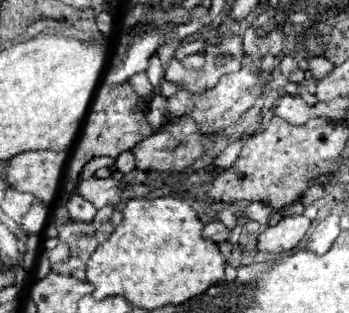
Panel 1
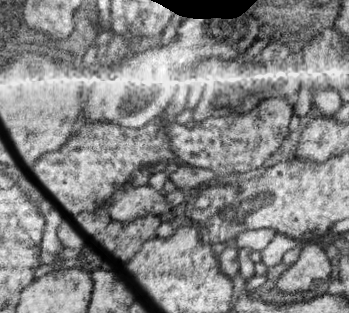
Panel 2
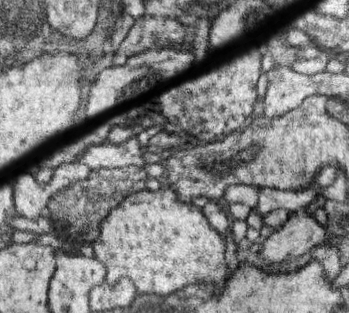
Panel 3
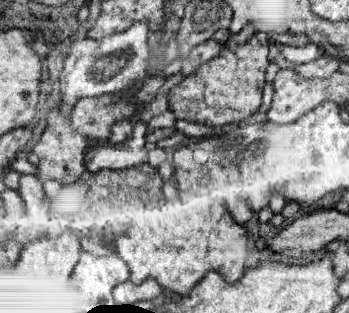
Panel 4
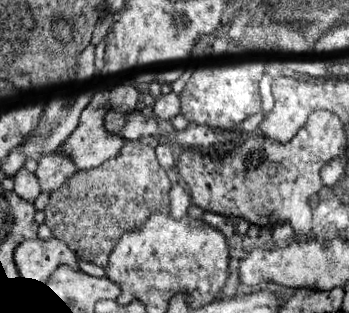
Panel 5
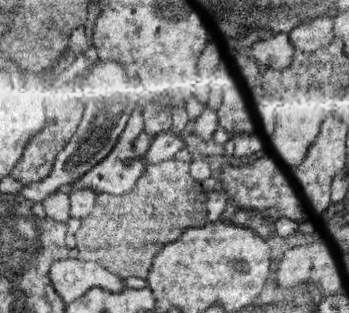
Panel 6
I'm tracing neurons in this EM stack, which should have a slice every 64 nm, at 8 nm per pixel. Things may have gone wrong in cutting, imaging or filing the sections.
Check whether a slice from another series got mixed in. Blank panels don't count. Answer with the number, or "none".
none

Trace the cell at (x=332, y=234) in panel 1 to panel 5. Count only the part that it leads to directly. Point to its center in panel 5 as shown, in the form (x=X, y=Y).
(x=303, y=305)

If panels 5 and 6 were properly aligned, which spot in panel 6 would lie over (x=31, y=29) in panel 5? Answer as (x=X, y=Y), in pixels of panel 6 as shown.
(x=25, y=1)

